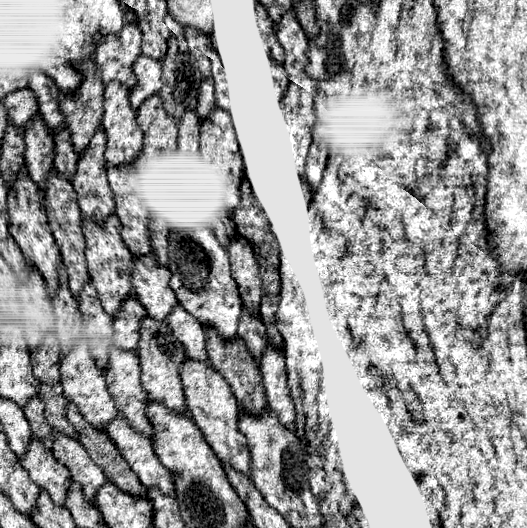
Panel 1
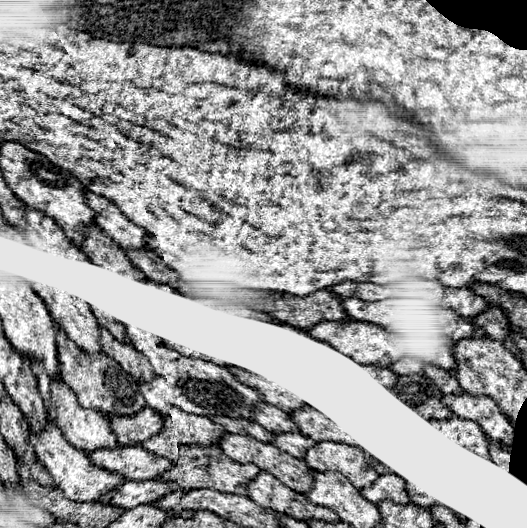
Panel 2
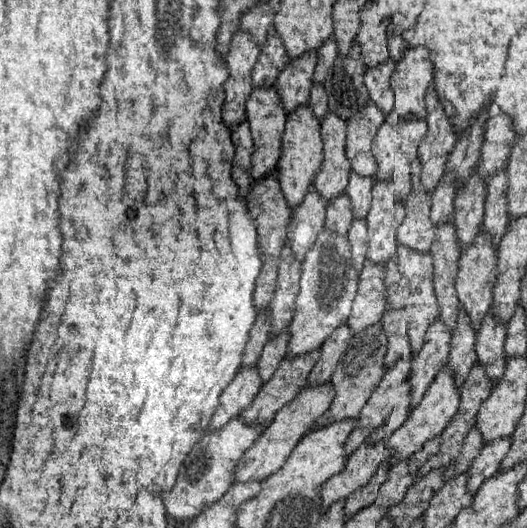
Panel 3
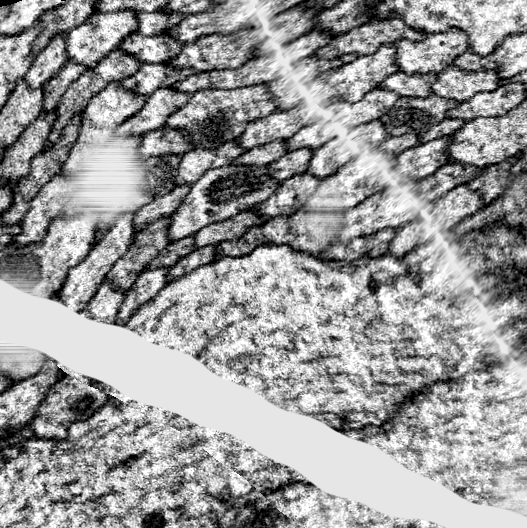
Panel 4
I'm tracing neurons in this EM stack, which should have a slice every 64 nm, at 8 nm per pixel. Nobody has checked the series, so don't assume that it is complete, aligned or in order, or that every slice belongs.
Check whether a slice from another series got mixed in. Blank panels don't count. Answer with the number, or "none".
none

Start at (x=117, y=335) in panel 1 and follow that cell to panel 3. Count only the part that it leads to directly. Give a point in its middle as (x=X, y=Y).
(x=394, y=324)

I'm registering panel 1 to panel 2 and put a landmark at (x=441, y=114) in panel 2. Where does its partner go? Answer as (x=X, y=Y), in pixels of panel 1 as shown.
(x=483, y=102)

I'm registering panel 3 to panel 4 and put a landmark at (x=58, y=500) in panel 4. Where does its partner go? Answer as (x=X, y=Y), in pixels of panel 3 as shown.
(x=99, y=509)

